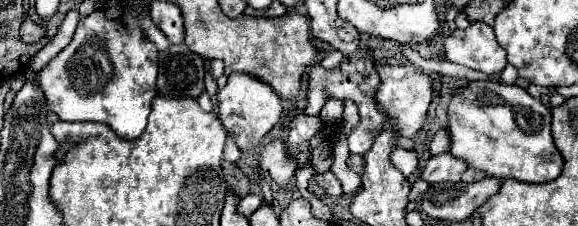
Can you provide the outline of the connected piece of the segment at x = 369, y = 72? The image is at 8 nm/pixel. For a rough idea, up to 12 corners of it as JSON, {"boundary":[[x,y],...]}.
{"boundary":[[356,52],[334,70],[310,68],[304,114],[318,114],[326,92],[360,108],[350,152],[372,146],[385,116],[375,93],[374,59]]}

